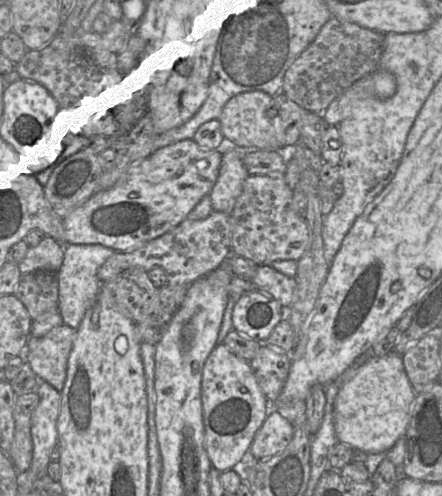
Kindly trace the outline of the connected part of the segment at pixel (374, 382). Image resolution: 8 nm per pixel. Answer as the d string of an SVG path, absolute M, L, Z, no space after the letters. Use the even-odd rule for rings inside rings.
M391 351L381 357L372 356L356 369L356 374L350 381L341 386L335 399L333 424L338 442L367 454L386 452L405 435L415 397L416 393L405 372L402 355Z

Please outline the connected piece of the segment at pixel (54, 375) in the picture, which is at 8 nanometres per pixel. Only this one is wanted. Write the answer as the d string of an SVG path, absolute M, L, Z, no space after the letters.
M60 323L42 337L29 337L28 364L34 373L61 392L67 375L67 361L77 329Z

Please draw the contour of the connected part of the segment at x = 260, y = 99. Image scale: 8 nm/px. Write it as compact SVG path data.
M262 90L245 91L233 95L223 105L218 117L221 132L231 135L238 141L282 149L281 118L274 105L274 98Z

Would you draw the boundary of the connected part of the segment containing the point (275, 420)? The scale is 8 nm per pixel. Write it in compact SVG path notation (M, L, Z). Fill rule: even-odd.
M271 409L255 433L249 451L256 460L281 453L291 442L294 426L276 410Z

